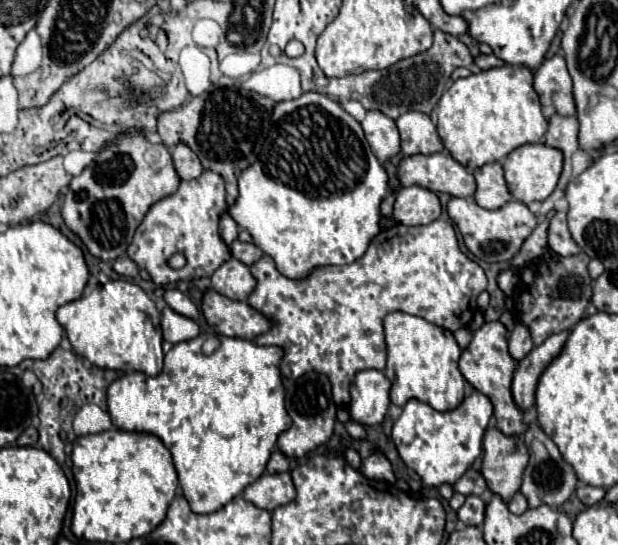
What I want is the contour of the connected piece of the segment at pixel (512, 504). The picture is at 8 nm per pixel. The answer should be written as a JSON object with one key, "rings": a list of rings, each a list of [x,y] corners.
{"rings":[[[516,492],[516,494],[512,496],[512,500],[508,502],[508,508],[510,508],[510,512],[514,512],[514,514],[522,514],[522,512],[526,512],[528,502],[526,502],[526,498],[524,498],[520,492]]]}

